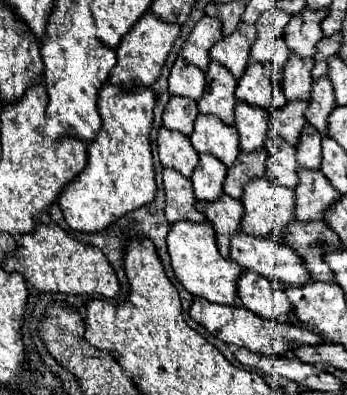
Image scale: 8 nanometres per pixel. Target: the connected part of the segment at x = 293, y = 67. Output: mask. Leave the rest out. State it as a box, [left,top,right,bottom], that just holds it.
[283,56,315,100]

